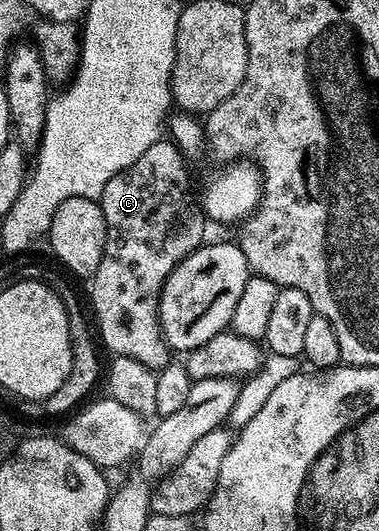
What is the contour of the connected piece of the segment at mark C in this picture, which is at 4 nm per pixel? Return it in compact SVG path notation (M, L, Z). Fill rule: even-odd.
M159 139L151 147L147 147L131 167L109 179L103 187L103 195L99 198L103 219L107 223L107 239L103 247L103 259L93 272L93 286L89 289L89 297L93 300L93 313L97 316L95 329L99 334L100 344L105 344L110 349L110 354L139 359L143 367L154 371L160 371L171 361L171 350L161 333L161 318L157 315L157 305L161 302L161 288L165 286L165 281L171 275L171 271L175 271L178 263L200 249L206 240L207 218L195 197L189 194L189 173L186 164L188 162L184 154L172 140Z

